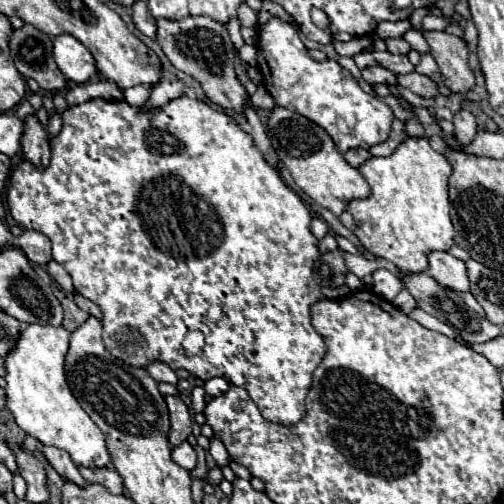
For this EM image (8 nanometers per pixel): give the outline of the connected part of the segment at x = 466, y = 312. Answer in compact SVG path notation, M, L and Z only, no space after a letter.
M421 272L421 274L403 274L403 276L401 276L401 282L403 282L403 286L411 292L411 296L417 300L417 306L419 306L421 310L425 310L427 314L439 318L441 322L453 326L453 328L463 336L463 340L467 340L467 342L487 342L487 340L497 338L497 336L501 334L501 328L499 328L499 326L491 324L489 320L481 320L481 318L477 316L477 312L471 310L471 308L463 302L461 296L457 296L453 290L441 286L441 284L439 284L435 278L431 278L429 274L425 274L425 272Z

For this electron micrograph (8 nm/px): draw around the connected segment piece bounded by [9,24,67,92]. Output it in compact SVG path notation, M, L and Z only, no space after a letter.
M25 24L21 30L13 32L9 48L17 70L25 78L33 78L45 92L65 90L67 78L53 60L51 36L39 32L31 24Z

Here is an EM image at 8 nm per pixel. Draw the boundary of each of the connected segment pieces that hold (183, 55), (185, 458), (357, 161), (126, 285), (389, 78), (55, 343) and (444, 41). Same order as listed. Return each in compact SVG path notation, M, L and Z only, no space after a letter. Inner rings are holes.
M191 16L175 22L157 20L157 42L161 44L165 56L177 70L189 74L203 86L205 96L213 104L225 110L233 110L237 114L245 114L249 94L245 92L243 84L237 80L237 74L235 74L237 50L223 24L207 16Z
M183 442L183 444L179 444L177 448L173 448L171 456L173 456L173 460L175 460L181 468L185 468L185 470L193 470L195 464L197 464L197 452L193 450L193 446L191 446L189 442Z
M355 148L355 150L349 150L347 154L345 154L345 160L353 166L353 168L359 168L365 160L369 160L371 158L371 154L369 154L369 150L361 150L361 148Z
M175 98L163 108L155 108L145 114L141 114L139 108L133 108L125 102L111 100L89 100L85 104L67 108L63 112L63 128L59 136L51 142L49 168L39 170L27 160L23 160L11 174L7 204L17 224L21 224L25 230L37 230L51 240L53 260L59 262L71 274L75 290L101 308L103 344L119 360L137 368L145 368L151 362L165 362L171 370L183 368L189 374L201 378L203 382L221 376L227 382L245 388L251 400L261 410L263 418L267 418L269 422L293 426L305 416L305 396L311 386L313 370L319 366L321 358L327 352L323 338L315 332L311 324L311 306L321 298L321 288L311 276L313 262L321 254L317 248L319 240L311 234L311 214L303 206L301 198L287 188L279 172L265 162L253 138L247 132L243 132L225 112L213 110L209 104L193 98ZM213 304L221 306L223 310L219 322L207 320L207 310ZM191 330L201 330L205 334L203 358L185 358L183 338Z
M373 66L373 68L365 68L363 70L363 78L373 84L373 82L379 82L379 84L397 84L397 76L387 70L387 68L381 68L381 66Z
M27 324L21 330L21 338L11 354L5 358L7 370L7 410L19 428L37 438L45 446L55 446L71 456L75 466L85 468L105 468L109 466L109 452L105 446L105 436L97 424L79 406L77 398L71 394L65 380L65 354L69 344L69 332L59 326L39 326Z
M427 32L427 42L431 46L431 56L435 58L439 72L451 92L465 94L475 86L475 74L469 68L469 48L459 36L443 32Z

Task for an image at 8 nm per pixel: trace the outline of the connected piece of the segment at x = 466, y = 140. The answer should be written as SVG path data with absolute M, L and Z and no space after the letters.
M459 110L453 118L453 124L455 124L455 138L461 142L461 144L471 144L475 134L477 134L477 122L475 122L475 116L467 110Z

